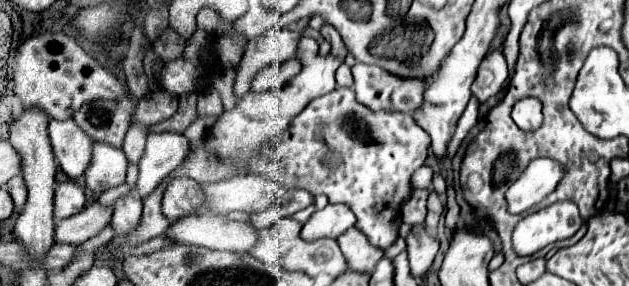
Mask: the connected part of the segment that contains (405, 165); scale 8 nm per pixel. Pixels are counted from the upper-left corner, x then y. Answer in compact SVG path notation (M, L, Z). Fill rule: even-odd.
M334 88L332 92L312 100L304 112L300 112L290 130L284 134L284 138L280 138L276 144L268 144L264 150L260 150L252 160L248 160L248 164L244 168L240 168L238 162L232 164L220 164L220 160L212 154L208 154L204 150L204 142L198 142L196 148L190 152L190 160L186 160L176 172L172 172L146 200L144 200L144 210L142 210L142 218L140 224L132 230L132 234L128 236L114 236L114 240L106 246L108 250L116 250L116 248L132 248L138 246L146 240L152 240L156 236L162 236L166 232L166 228L170 226L168 218L160 212L160 200L164 194L166 184L172 178L178 176L188 176L194 178L196 182L218 182L218 180L226 180L238 174L250 174L256 172L258 176L264 176L268 180L292 186L292 188L302 188L308 190L310 194L318 196L318 194L326 194L328 200L332 204L346 204L350 206L350 210L356 216L356 228L362 230L368 238L370 244L386 250L388 246L392 246L398 238L398 230L394 228L394 222L400 218L400 208L402 204L412 196L414 186L412 186L412 174L426 162L428 156L428 146L430 146L430 136L416 124L416 120L410 114L402 114L402 112L372 112L366 106L362 106L360 102L356 102L356 96L352 92L352 88Z

